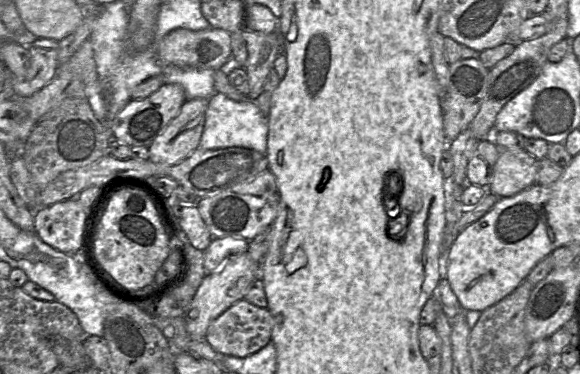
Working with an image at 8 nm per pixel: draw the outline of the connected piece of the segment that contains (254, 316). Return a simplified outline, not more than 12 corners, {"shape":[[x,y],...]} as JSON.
{"shape":[[242,299],[210,323],[204,339],[246,357],[271,342],[267,308]]}

